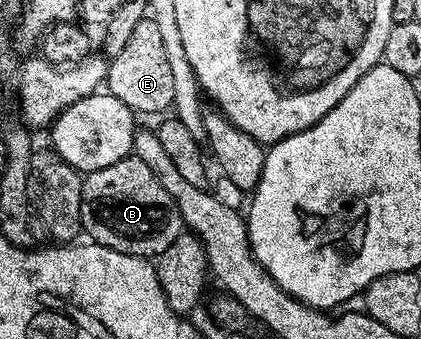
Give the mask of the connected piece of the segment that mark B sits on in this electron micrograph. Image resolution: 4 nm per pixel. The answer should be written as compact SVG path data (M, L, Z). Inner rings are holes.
M129 156L118 160L118 164L110 164L110 168L98 168L89 170L83 175L81 184L81 224L83 233L89 234L91 241L98 246L109 246L112 250L117 250L123 254L132 254L136 258L146 258L155 260L160 257L174 240L185 229L182 216L176 207L176 201L162 188L158 176L142 164L134 156Z

